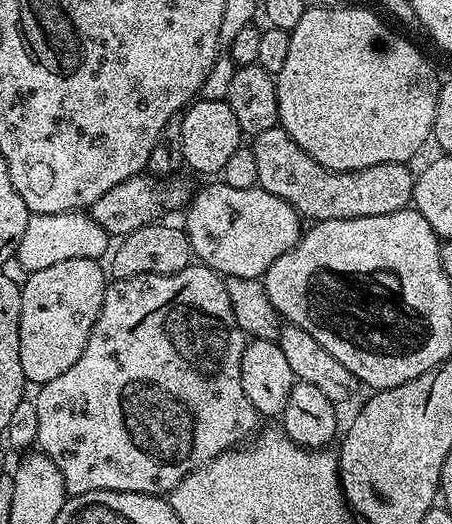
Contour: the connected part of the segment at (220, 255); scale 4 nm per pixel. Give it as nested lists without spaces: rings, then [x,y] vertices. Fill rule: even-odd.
[[[220,180],[214,182],[214,186],[205,186],[198,194],[196,191],[184,211],[183,229],[193,249],[193,257],[200,265],[209,266],[222,276],[260,279],[267,268],[271,268],[271,264],[283,256],[283,252],[290,250],[301,239],[303,219],[297,209],[287,204],[287,200],[271,192],[260,188],[240,190],[226,186]]]

